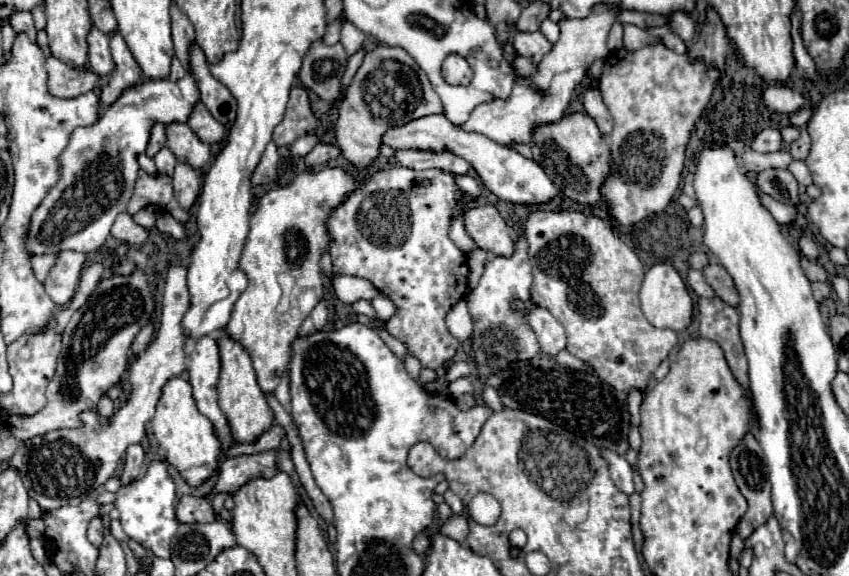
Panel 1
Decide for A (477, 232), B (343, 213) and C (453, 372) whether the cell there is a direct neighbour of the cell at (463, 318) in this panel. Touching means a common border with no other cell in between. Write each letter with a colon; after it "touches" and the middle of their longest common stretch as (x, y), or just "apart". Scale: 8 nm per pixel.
A: apart
B: touches (446, 323)
C: apart

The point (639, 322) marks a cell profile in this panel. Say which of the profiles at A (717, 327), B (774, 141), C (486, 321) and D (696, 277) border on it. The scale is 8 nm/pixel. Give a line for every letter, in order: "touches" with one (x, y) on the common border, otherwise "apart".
A: apart
B: apart
C: touches (530, 266)
D: apart

